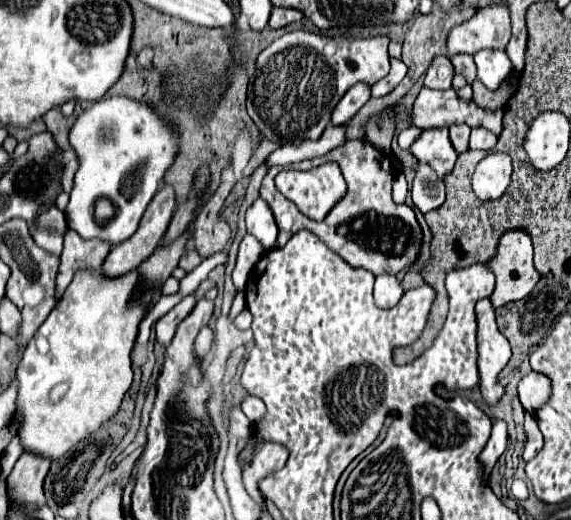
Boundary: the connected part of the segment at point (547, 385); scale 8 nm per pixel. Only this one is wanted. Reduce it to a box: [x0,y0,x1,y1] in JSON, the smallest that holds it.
[519,371,551,413]

